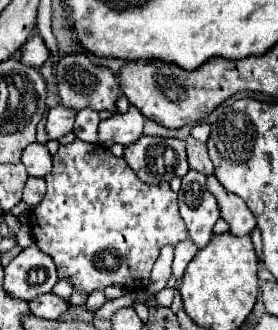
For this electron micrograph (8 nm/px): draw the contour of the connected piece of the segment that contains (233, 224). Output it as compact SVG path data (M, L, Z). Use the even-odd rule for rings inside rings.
M215 175L207 177L207 189L215 195L219 207L221 207L221 217L229 223L233 235L249 235L255 227L255 217L253 213L245 207L245 201L237 197L235 193L229 193L221 183L217 183Z

